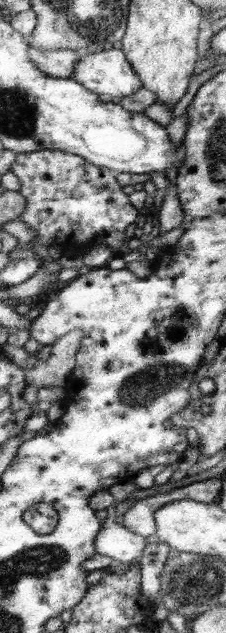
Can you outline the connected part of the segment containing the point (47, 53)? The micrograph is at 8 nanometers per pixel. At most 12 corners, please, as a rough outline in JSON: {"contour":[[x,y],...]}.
{"contour":[[29,48],[46,75],[70,79],[81,52]]}

